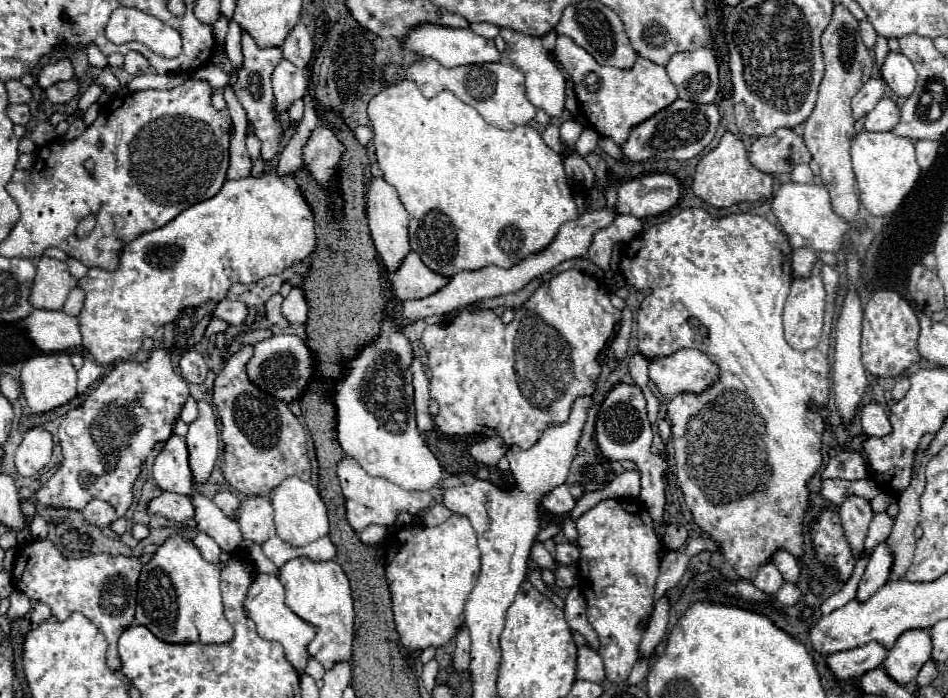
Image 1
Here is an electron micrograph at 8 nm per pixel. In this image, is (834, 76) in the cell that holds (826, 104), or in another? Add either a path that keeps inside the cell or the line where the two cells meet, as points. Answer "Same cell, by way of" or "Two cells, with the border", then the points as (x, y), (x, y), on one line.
Same cell, by way of (837, 90)

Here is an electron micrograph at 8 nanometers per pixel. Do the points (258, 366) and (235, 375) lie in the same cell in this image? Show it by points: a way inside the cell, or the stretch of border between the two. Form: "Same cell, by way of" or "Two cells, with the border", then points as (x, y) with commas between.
Two cells, with the border (253, 346), (253, 356), (249, 359), (246, 366), (249, 381), (261, 391), (272, 395), (275, 399), (284, 401), (290, 406)

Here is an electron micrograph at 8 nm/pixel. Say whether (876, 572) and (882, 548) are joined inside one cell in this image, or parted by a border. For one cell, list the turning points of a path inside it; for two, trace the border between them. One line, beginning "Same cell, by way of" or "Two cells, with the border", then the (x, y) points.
Same cell, by way of (879, 560)

